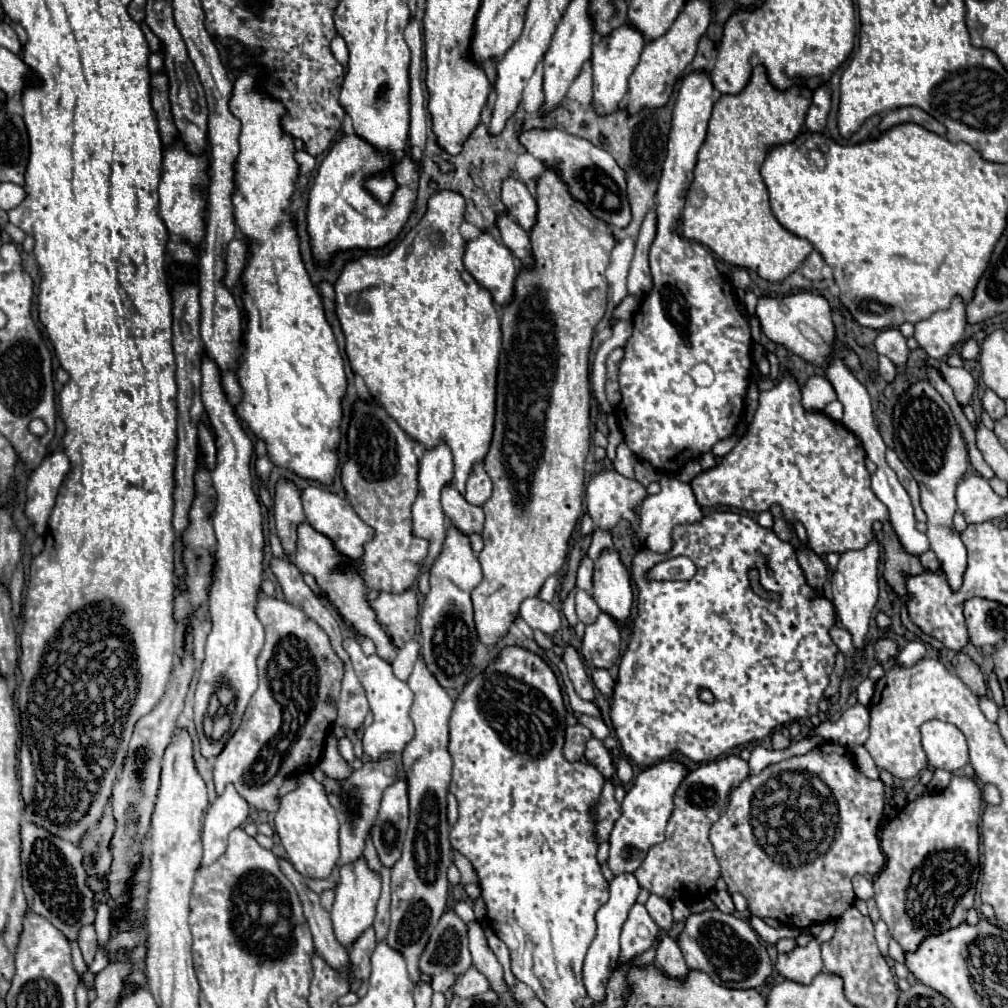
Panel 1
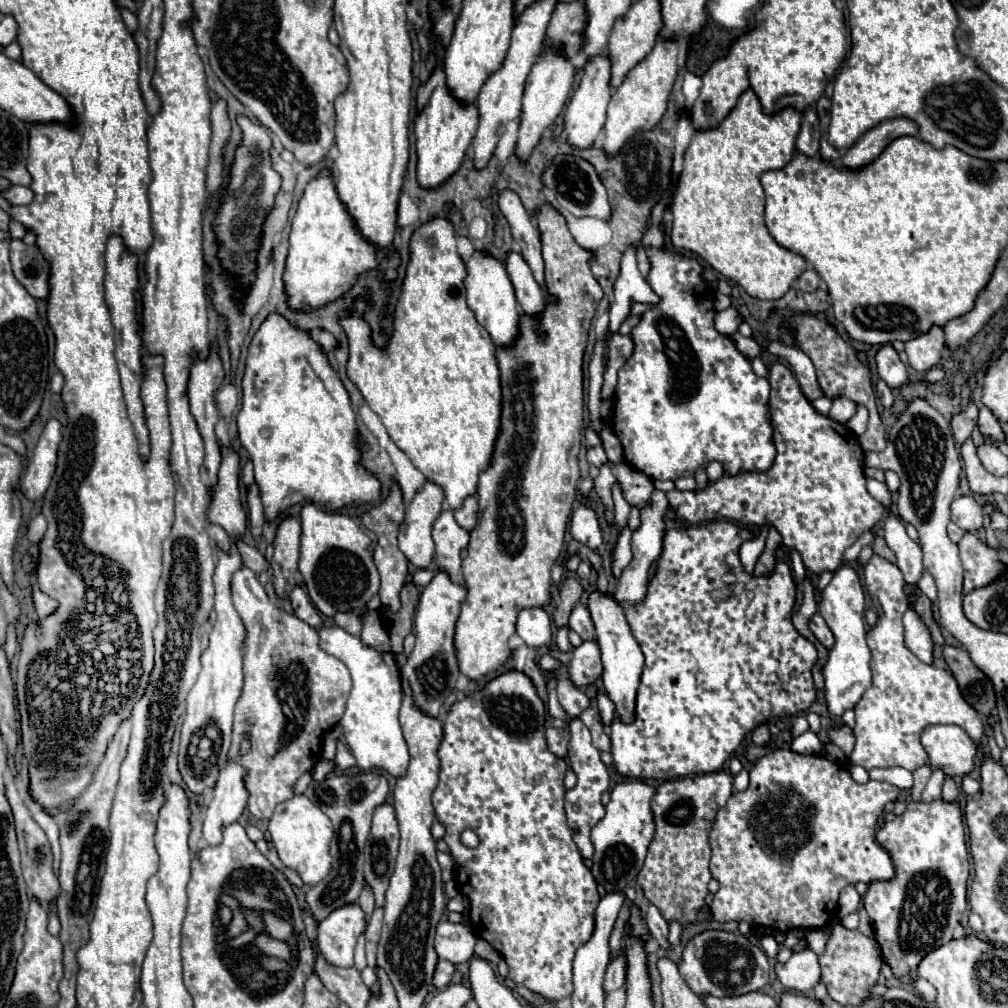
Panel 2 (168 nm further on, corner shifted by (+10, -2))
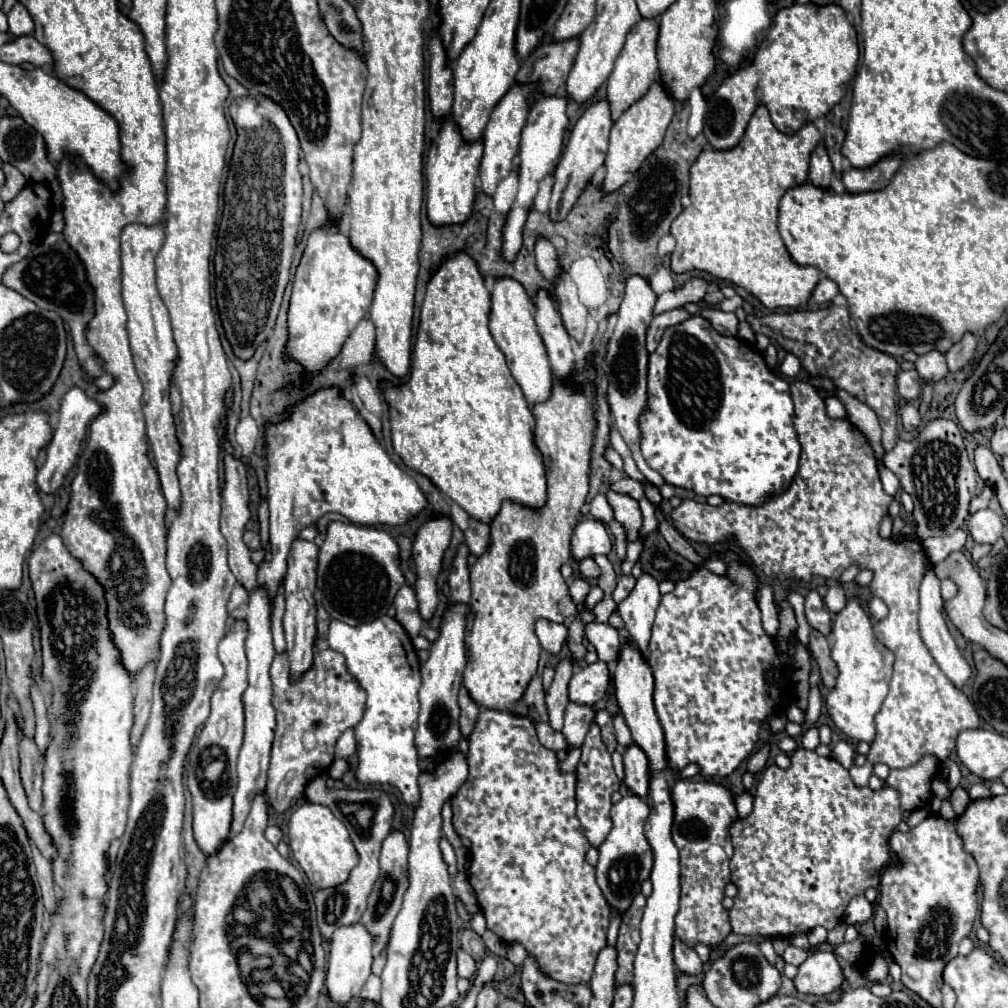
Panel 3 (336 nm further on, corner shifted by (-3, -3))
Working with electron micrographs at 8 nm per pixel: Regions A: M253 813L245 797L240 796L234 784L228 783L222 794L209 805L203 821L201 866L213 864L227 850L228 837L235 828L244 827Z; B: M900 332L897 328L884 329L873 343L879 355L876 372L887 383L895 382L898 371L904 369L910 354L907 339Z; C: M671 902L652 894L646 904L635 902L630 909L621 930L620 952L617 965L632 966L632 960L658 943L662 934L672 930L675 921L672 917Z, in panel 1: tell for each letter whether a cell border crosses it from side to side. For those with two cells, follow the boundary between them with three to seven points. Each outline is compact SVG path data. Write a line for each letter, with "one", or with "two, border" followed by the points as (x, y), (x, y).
A: one
B: two, border (879, 355), (884, 355), (898, 370)
C: two, border (645, 904), (647, 913), (662, 933)

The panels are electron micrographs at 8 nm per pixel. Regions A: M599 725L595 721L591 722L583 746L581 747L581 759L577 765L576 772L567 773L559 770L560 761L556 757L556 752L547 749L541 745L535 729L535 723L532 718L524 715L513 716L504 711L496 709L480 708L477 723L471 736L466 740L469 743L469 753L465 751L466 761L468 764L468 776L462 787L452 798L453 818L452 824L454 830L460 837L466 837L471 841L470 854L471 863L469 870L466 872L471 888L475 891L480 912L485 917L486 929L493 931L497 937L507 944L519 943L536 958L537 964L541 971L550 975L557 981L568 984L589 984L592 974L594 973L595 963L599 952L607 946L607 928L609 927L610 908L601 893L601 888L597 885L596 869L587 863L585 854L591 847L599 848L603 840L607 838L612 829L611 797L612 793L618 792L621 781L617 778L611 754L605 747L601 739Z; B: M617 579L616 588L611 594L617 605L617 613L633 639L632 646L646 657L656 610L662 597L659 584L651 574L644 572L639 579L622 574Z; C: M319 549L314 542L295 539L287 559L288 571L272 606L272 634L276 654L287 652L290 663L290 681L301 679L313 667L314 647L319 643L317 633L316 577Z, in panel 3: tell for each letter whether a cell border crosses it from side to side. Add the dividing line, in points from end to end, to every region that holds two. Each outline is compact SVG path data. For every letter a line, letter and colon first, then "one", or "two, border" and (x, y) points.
A: two, border (576, 772), (574, 785), (575, 813), (584, 836), (592, 846)
B: two, border (637, 579), (628, 594), (616, 604)
C: two, border (283, 588), (285, 607), (282, 616), (282, 626), (286, 651)

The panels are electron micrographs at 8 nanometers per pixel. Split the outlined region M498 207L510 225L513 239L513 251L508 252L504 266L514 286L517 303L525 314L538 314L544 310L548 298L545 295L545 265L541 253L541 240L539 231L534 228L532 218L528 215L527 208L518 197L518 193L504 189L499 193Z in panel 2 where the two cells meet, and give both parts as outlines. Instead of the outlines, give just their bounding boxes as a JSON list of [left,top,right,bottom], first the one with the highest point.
[[498,189,545,289],[504,251,546,314]]

